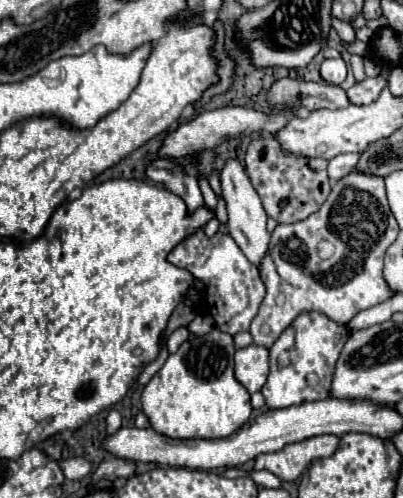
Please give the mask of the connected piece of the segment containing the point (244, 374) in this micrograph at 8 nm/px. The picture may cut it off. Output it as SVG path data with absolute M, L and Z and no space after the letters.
M256 344L236 350L234 374L250 394L258 392L268 378L268 350Z

